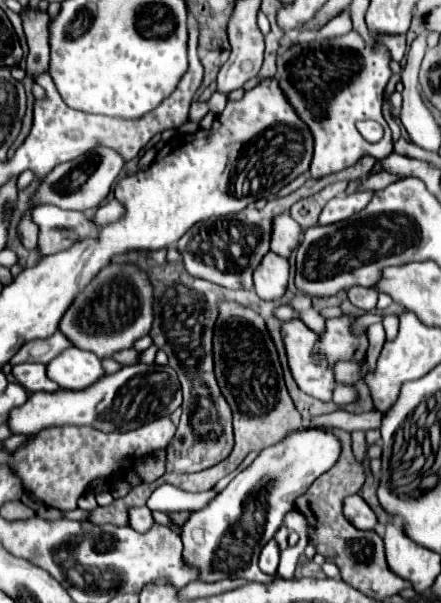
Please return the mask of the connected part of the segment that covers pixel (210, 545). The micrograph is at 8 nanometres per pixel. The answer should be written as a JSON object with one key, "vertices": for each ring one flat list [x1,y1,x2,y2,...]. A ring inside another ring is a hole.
{"vertices":[[299,428,275,446,259,452,249,468,239,472,223,492,219,492,203,510,193,512,183,524,183,556,189,564,199,566,201,582,217,582,223,578,245,578,269,584,275,576,263,574,257,566,259,552,267,540,275,536,287,512,295,510,297,496,327,472,341,456,341,440,321,428]]}

